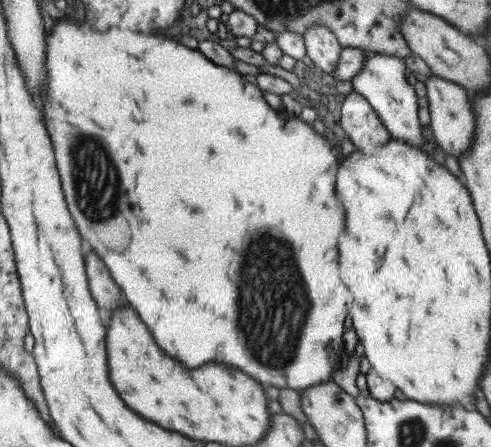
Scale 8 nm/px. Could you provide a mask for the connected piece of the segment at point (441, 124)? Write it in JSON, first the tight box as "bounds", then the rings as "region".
{"bounds":[423,75,475,160],"region":[[[430,75],[423,81],[426,87],[425,97],[428,99],[430,128],[436,140],[437,147],[442,148],[445,154],[460,160],[462,154],[472,148],[475,139],[475,116],[471,107],[471,99],[463,86],[443,79],[441,76]]]}

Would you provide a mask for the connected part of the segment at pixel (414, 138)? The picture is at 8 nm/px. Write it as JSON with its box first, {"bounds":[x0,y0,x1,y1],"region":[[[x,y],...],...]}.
{"bounds":[351,51,423,148],"region":[[[365,51],[363,69],[351,78],[353,90],[361,94],[376,111],[389,133],[398,141],[414,148],[423,148],[422,126],[415,88],[404,77],[406,66],[403,59],[376,51]]]}

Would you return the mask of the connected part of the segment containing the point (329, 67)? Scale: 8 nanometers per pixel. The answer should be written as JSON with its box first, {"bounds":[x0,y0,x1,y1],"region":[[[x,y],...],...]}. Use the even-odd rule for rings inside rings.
{"bounds":[303,23,343,76],"region":[[[316,23],[303,32],[308,58],[315,66],[333,76],[340,51],[343,49],[337,36],[327,27]]]}

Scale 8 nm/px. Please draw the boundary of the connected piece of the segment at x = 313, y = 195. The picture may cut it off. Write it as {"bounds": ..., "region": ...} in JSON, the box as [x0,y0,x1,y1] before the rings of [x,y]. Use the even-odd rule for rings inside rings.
{"bounds":[43,16,352,391],"region":[[[66,16],[63,19],[58,19],[54,28],[45,34],[45,53],[47,77],[45,78],[45,97],[43,98],[43,102],[45,102],[43,104],[43,118],[46,118],[45,127],[55,152],[56,167],[68,211],[84,240],[86,248],[92,249],[104,261],[114,283],[121,289],[124,300],[138,312],[138,316],[148,326],[148,330],[152,333],[154,340],[158,342],[158,346],[162,350],[166,350],[168,356],[180,360],[186,368],[198,368],[202,364],[218,362],[218,364],[226,364],[226,366],[232,366],[232,368],[246,372],[250,378],[256,379],[262,385],[270,385],[279,389],[291,388],[301,391],[332,380],[334,371],[340,369],[341,356],[345,352],[342,334],[344,334],[344,320],[348,316],[348,306],[352,302],[352,294],[338,276],[338,236],[344,230],[344,208],[338,204],[338,200],[334,196],[338,158],[332,154],[332,147],[327,137],[319,134],[312,125],[302,121],[302,119],[298,120],[298,118],[292,118],[292,128],[284,128],[286,116],[274,110],[266,102],[263,91],[251,79],[231,68],[217,65],[206,58],[199,49],[190,49],[185,45],[178,44],[176,40],[170,40],[164,36],[146,36],[146,34],[136,34],[132,30],[122,30],[122,28],[112,28],[112,30],[106,30],[102,34],[102,32],[96,32],[96,29],[84,30],[84,24],[80,24],[76,20],[68,20]]]}

